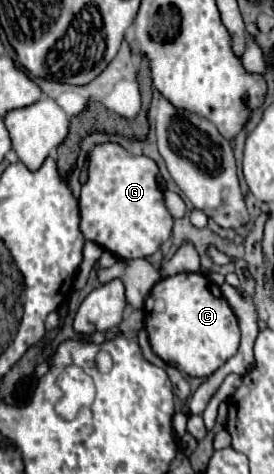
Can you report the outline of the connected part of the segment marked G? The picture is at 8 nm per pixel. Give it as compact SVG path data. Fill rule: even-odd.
M101 143L89 157L89 179L81 189L81 231L87 241L95 241L129 261L153 255L171 235L173 217L163 203L157 185L159 167L145 155L129 155L117 143Z

